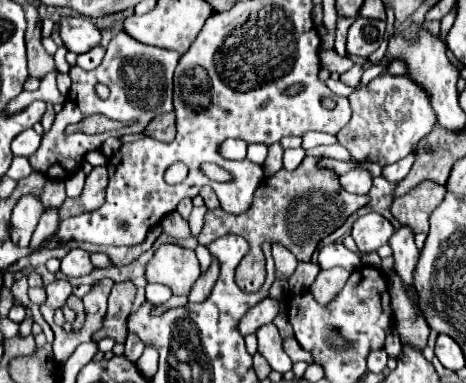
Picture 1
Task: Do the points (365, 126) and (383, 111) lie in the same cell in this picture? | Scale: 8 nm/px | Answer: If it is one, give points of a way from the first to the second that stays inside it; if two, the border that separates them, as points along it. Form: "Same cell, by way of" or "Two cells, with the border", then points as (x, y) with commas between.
Same cell, by way of (373, 119)

